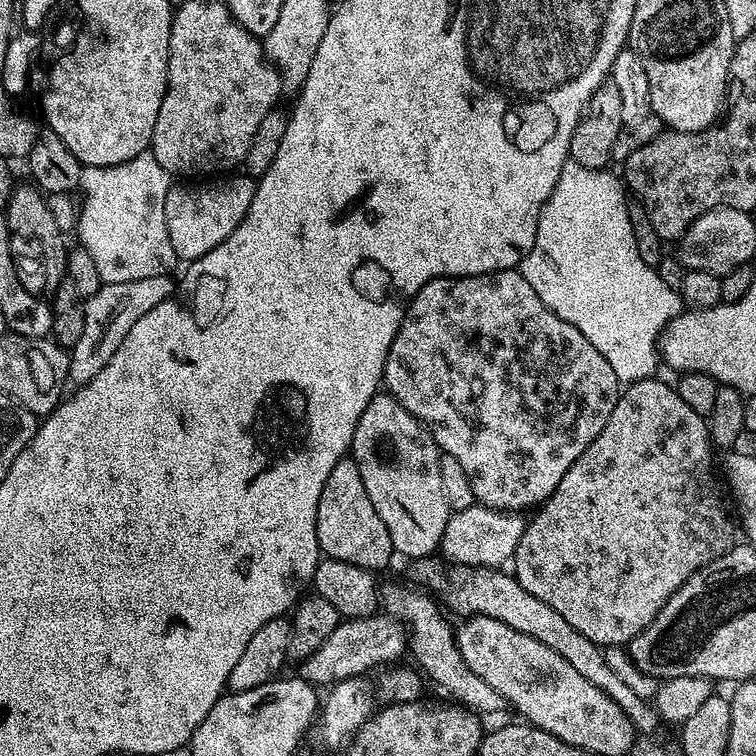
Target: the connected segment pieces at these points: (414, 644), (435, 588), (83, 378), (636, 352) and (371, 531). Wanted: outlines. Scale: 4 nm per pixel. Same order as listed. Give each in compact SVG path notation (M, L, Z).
M418 586L409 587L406 592L404 607L407 608L407 613L410 615L408 621L409 628L409 651L412 652L416 661L415 665L427 676L427 674L442 688L444 688L451 696L453 701L460 703L469 711L485 714L484 712L500 712L506 708L506 701L497 694L490 686L486 686L486 682L481 680L478 674L474 674L468 666L465 659L462 658L461 651L458 650L456 644L455 629L453 625L444 618L445 613L441 605L431 596L429 591Z
M436 558L412 560L412 576L417 585L427 586L438 597L439 603L449 613L457 612L460 618L470 616L484 616L505 622L506 626L521 631L548 646L556 654L566 658L570 666L578 671L587 681L593 682L607 695L618 702L623 713L630 718L633 731L640 736L652 736L660 719L655 707L645 698L635 694L622 678L618 677L615 667L606 662L599 645L596 645L584 634L570 626L570 622L562 617L558 610L551 609L546 602L539 601L534 594L523 589L522 584L516 580L515 575L504 573L504 570L485 568L483 566L452 566L449 572L443 568L445 565Z
M171 275L155 276L154 278L138 278L138 282L114 282L101 284L100 289L84 300L86 310L86 327L82 329L82 338L70 350L68 362L68 378L73 385L88 384L102 366L114 358L122 338L142 318L142 314L150 314L158 302L169 300L176 291L178 284Z
M569 159L558 174L558 182L538 218L538 234L534 234L534 246L519 264L519 272L534 286L534 294L558 318L570 322L590 342L610 367L618 374L621 385L633 384L636 380L646 380L657 375L658 341L664 327L681 312L686 305L679 291L671 289L659 277L657 269L642 262L634 242L631 229L629 201L624 200L626 188L619 175L611 176L611 171L587 168Z
M350 458L338 461L334 470L330 470L330 478L326 478L326 486L322 486L316 511L316 537L321 553L330 560L377 570L394 559L390 530L378 518L378 510L374 510L374 502L370 502L370 494L362 486L362 474L358 474L358 466Z

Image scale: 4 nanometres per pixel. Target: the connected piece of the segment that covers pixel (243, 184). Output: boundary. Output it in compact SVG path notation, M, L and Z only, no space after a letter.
M228 174L223 178L212 178L209 184L188 184L192 182L176 182L166 194L166 230L170 234L170 246L174 246L174 254L184 262L202 258L202 254L210 254L214 246L218 246L246 218L246 210L250 210L250 202L254 202L256 180L247 174Z

